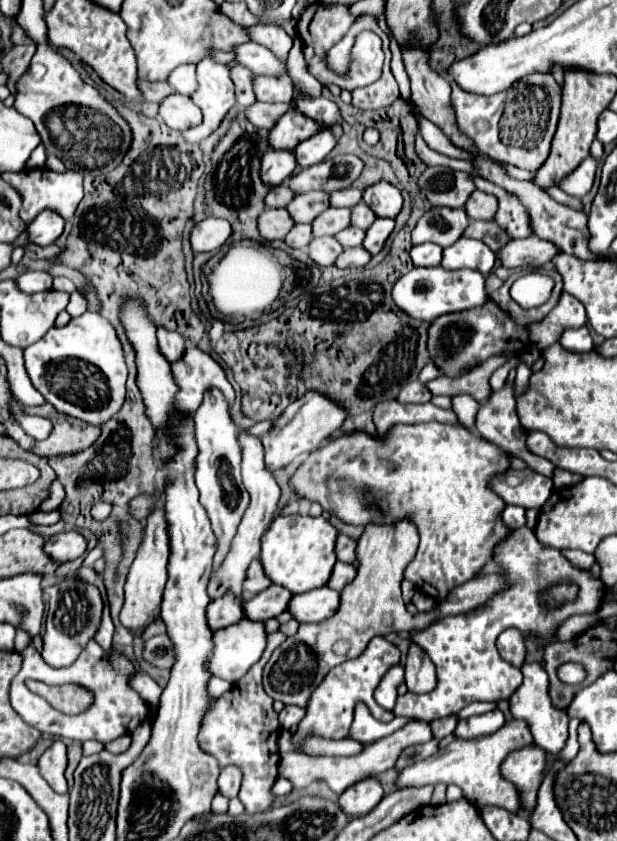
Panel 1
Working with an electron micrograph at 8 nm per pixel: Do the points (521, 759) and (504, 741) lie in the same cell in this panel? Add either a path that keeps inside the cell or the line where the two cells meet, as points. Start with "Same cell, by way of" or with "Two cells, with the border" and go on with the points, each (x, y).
Two cells, with the border (519, 799), (517, 788), (512, 786), (512, 783), (501, 775), (500, 766), (509, 753), (521, 749), (521, 747), (534, 744)

